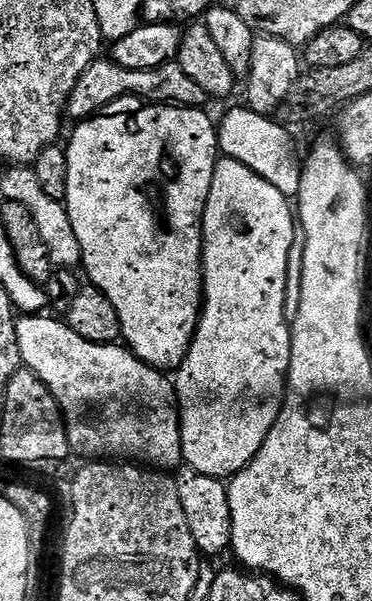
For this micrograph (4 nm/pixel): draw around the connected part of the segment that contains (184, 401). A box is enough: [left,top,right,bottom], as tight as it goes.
[175,157,299,481]

